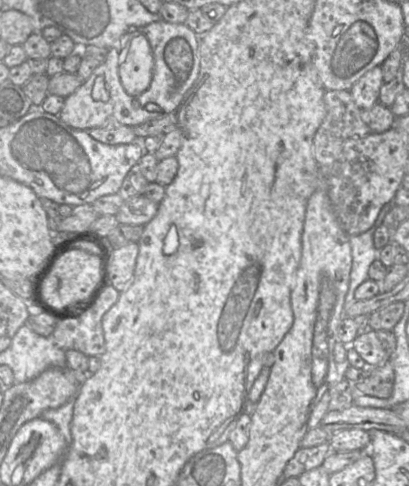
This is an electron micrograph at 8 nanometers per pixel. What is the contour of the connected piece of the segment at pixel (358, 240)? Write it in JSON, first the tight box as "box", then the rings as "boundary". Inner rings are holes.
{"box":[343,202,393,318],"boundary":[[[393,202],[385,204],[373,224],[373,226],[366,232],[350,236],[351,254],[352,254],[352,268],[350,273],[349,287],[345,296],[343,307],[343,318],[346,317],[344,309],[353,305],[356,300],[354,292],[356,288],[368,279],[368,270],[374,260],[378,258],[378,252],[374,246],[374,232],[383,223],[387,213],[393,208]]]}

